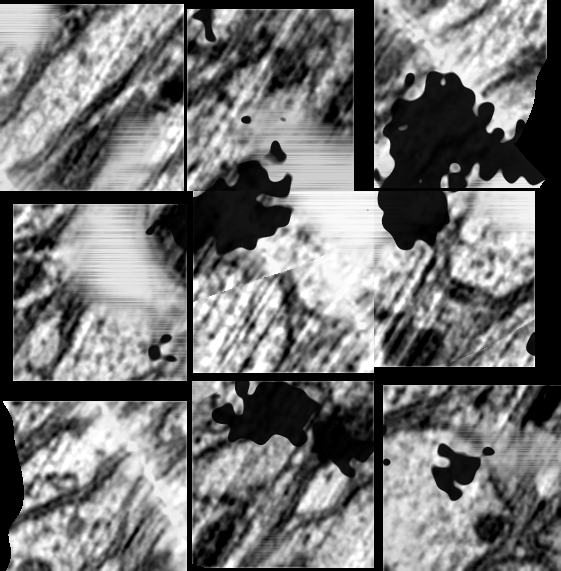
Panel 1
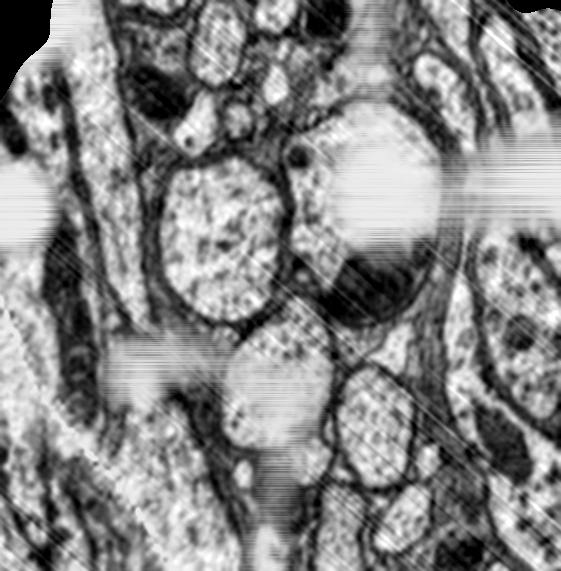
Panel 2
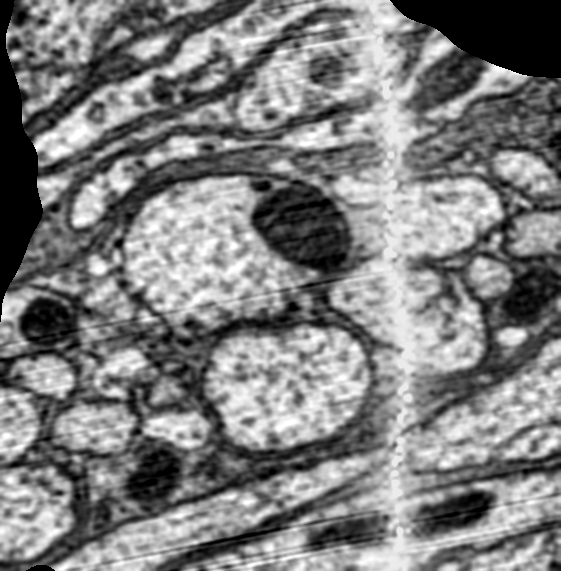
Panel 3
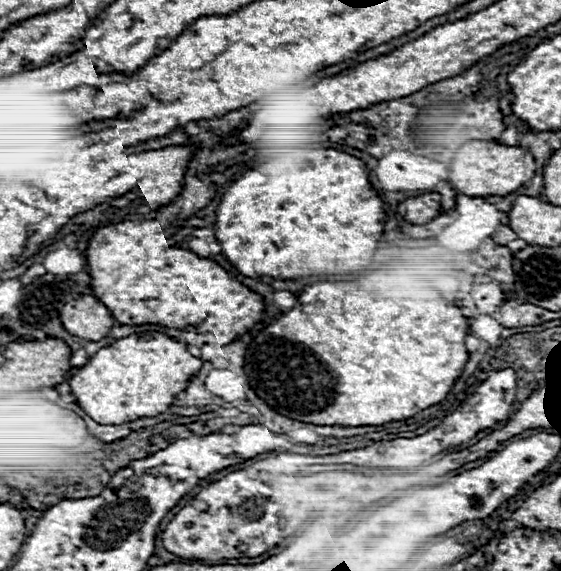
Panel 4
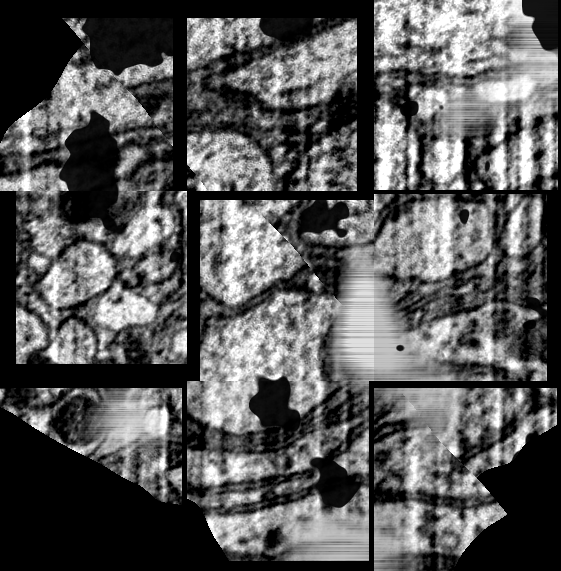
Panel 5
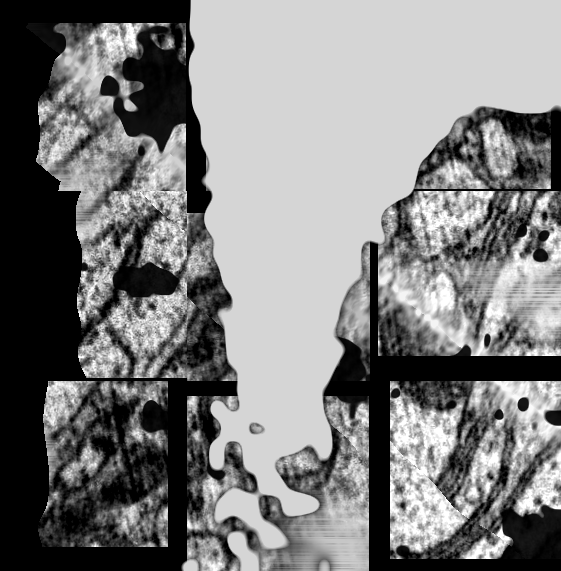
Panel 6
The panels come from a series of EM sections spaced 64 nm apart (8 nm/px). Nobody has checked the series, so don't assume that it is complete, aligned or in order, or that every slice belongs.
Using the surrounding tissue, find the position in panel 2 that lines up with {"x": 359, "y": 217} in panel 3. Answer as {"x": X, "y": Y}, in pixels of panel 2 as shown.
{"x": 370, "y": 335}

